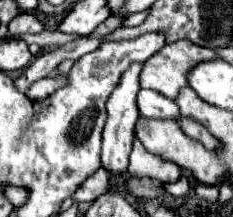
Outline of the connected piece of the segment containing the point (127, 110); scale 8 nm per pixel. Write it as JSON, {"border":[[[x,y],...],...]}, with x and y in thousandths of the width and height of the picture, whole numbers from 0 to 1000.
{"border":[[[562,295],[554,323],[519,350],[511,396],[459,461],[459,571],[442,599],[442,691],[433,691],[433,756],[459,774],[476,802],[545,802],[545,756],[554,756],[554,710],[562,710],[562,664],[579,645],[579,562],[597,544],[588,470],[579,442],[597,424],[597,332],[605,295]]]}

